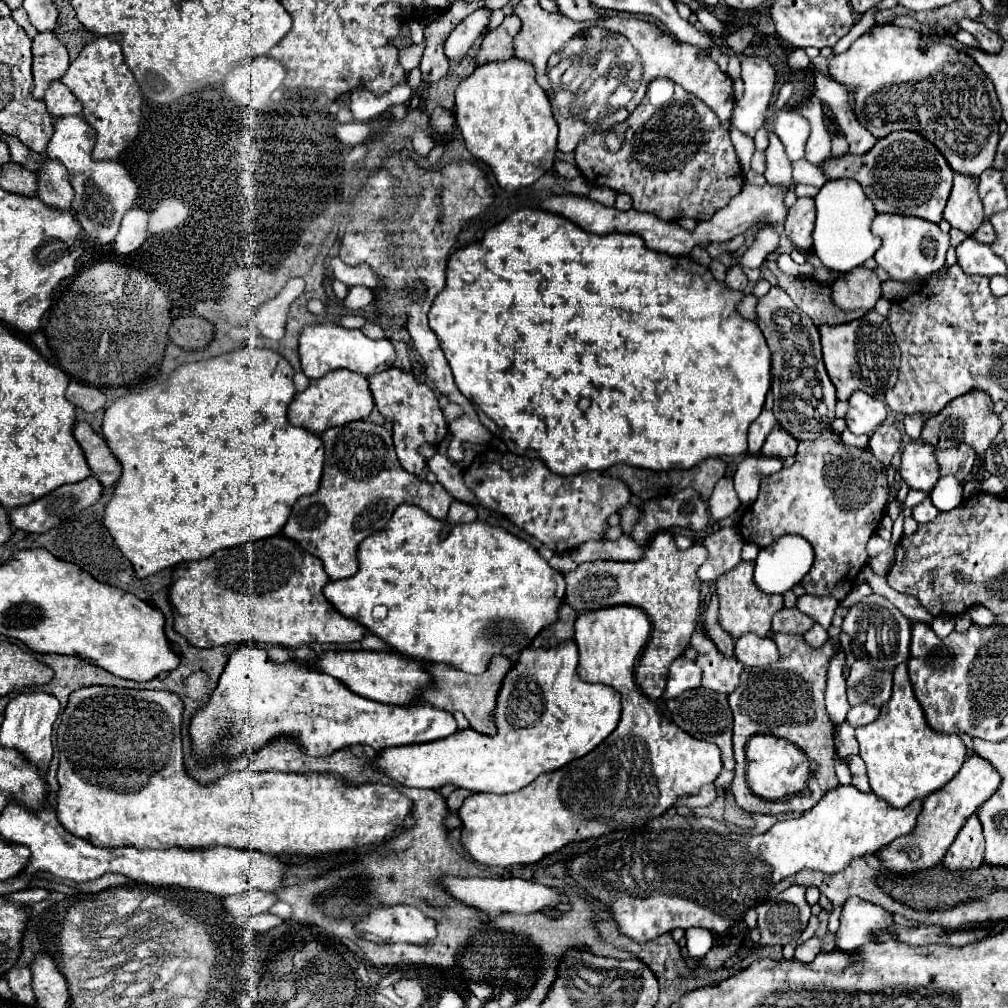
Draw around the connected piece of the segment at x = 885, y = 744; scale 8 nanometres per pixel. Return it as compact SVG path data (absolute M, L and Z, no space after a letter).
M907 661L895 669L893 695L879 719L857 727L855 737L859 743L859 757L867 765L871 791L893 807L905 807L913 799L923 799L941 789L955 777L967 759L967 745L959 735L943 735L927 725L925 713L907 677Z

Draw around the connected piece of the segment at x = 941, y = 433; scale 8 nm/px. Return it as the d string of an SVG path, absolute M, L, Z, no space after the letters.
M973 389L971 393L965 393L963 397L955 397L955 401L947 403L945 409L937 417L929 419L923 427L921 437L925 443L933 443L937 439L937 443L945 449L953 447L957 443L967 443L977 451L977 457L981 459L985 449L989 447L991 439L997 437L999 429L1001 429L1001 419L993 411L991 397L987 397L987 393L983 393L981 389Z

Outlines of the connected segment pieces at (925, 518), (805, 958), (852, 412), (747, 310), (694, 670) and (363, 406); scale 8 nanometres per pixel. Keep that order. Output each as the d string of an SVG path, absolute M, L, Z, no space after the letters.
M925 499L925 501L921 501L915 509L913 509L913 519L917 521L917 523L929 523L929 521L933 521L935 517L937 517L937 509L933 507L933 503L931 503L931 499Z
M814 936L798 946L794 952L794 958L798 961L808 963L822 951L821 939L814 940Z
M863 391L851 393L847 403L849 403L849 409L845 415L845 423L847 423L847 429L853 431L855 435L871 433L887 417L885 403L873 399Z
M745 295L745 299L737 305L737 313L743 317L743 319L755 319L755 305L757 305L757 297L753 295Z
M679 657L675 663L671 663L667 673L667 687L663 697L671 699L681 695L687 689L697 689L701 685L701 669L695 661L689 661L687 657Z
M341 369L341 371L331 371L319 379L313 379L311 385L303 393L297 393L289 405L287 419L295 427L303 427L315 435L321 435L323 431L331 429L331 427L341 427L351 421L367 419L369 413L373 411L373 407L375 407L373 395L369 391L367 379L359 373Z

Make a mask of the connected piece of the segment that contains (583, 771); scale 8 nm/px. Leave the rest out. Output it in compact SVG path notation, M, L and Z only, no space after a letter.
M629 605L587 611L577 617L577 673L583 681L603 683L619 691L623 705L621 721L591 753L567 763L563 769L539 775L521 791L503 795L475 793L465 799L461 807L461 841L475 861L497 867L537 863L567 843L643 827L679 799L699 793L705 783L717 779L721 771L719 747L693 739L667 721L635 683L633 669L649 633L651 623L647 615Z

